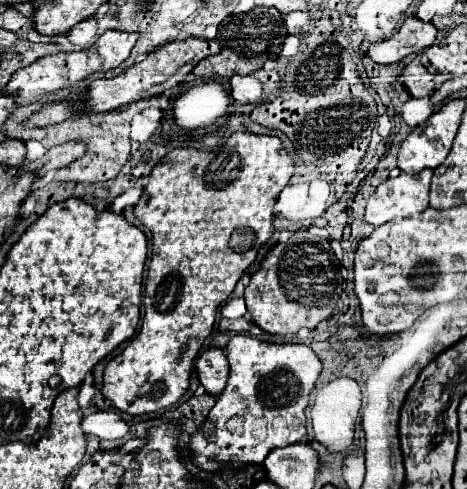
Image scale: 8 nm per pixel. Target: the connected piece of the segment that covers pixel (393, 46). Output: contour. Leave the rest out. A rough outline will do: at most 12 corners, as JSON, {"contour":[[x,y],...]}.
{"contour":[[408,17],[396,35],[370,45],[374,63],[390,65],[424,51],[436,27]]}

